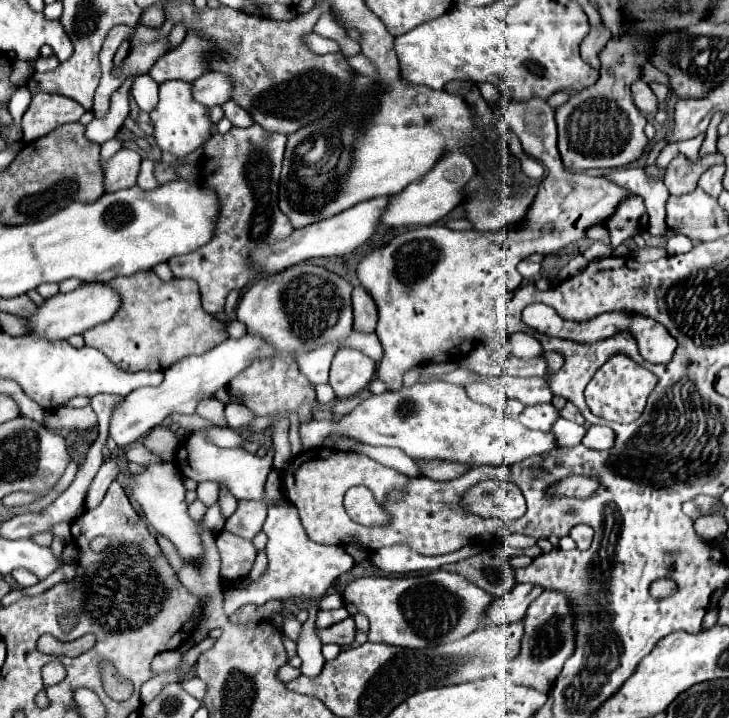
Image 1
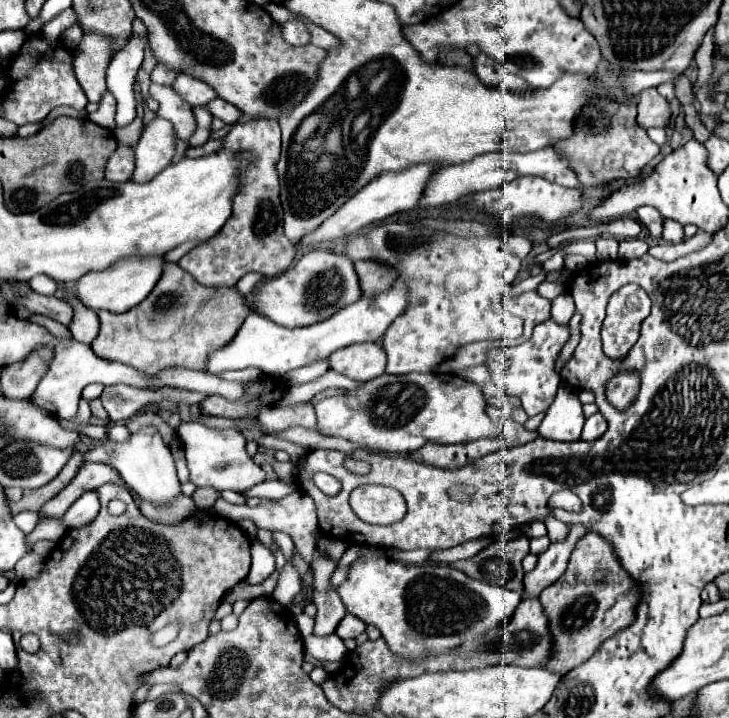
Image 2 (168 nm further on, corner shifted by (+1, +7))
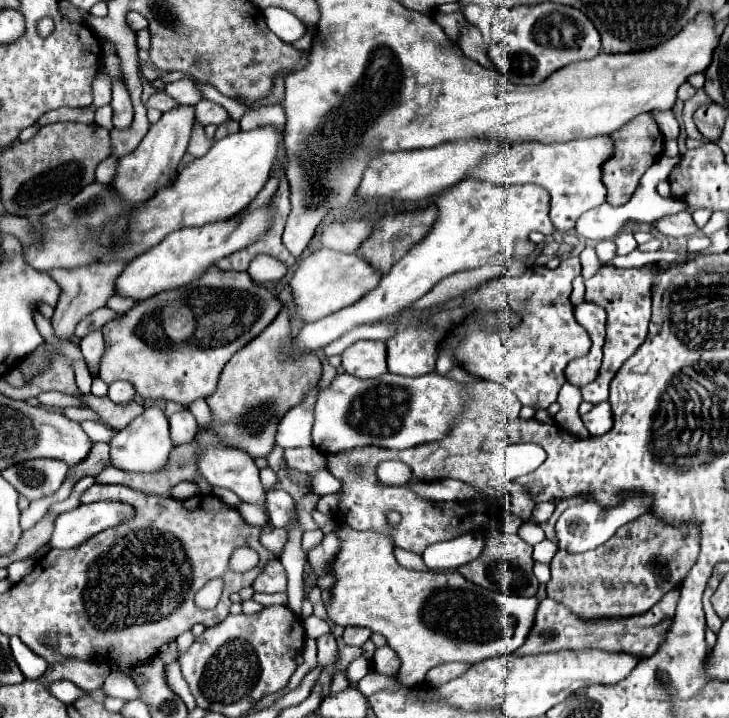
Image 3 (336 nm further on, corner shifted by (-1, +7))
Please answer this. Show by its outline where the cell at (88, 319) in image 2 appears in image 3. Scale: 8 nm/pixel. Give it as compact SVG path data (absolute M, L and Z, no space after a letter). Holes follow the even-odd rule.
M92 331L86 337L80 339L80 351L88 363L90 369L98 369L100 365L100 353L104 353L104 339L102 331Z

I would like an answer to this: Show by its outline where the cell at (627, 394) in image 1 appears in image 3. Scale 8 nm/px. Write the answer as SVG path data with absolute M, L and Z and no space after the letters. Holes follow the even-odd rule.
M604 267L592 279L584 281L586 301L592 301L606 309L606 338L603 347L603 360L597 378L581 388L583 400L596 405L608 400L612 379L624 363L646 339L648 321L650 321L650 295L652 295L652 271L650 267L642 269L616 269Z

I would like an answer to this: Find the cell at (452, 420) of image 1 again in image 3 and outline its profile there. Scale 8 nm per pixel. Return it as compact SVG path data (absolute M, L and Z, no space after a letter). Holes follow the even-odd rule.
M348 373L336 375L330 387L322 389L318 393L316 409L314 409L314 427L312 427L312 441L314 447L328 455L338 451L348 451L354 447L386 447L386 449L408 449L430 441L444 439L454 425L454 419L464 411L464 403L468 401L468 393L464 391L466 385L458 383L454 379L448 379L438 373L428 373L420 377L402 377L384 373L378 379L356 379Z

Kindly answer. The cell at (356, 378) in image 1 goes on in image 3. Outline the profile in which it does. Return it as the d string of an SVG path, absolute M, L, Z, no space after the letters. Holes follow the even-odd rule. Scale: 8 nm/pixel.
M356 341L342 353L342 367L358 379L374 379L386 373L386 343Z

